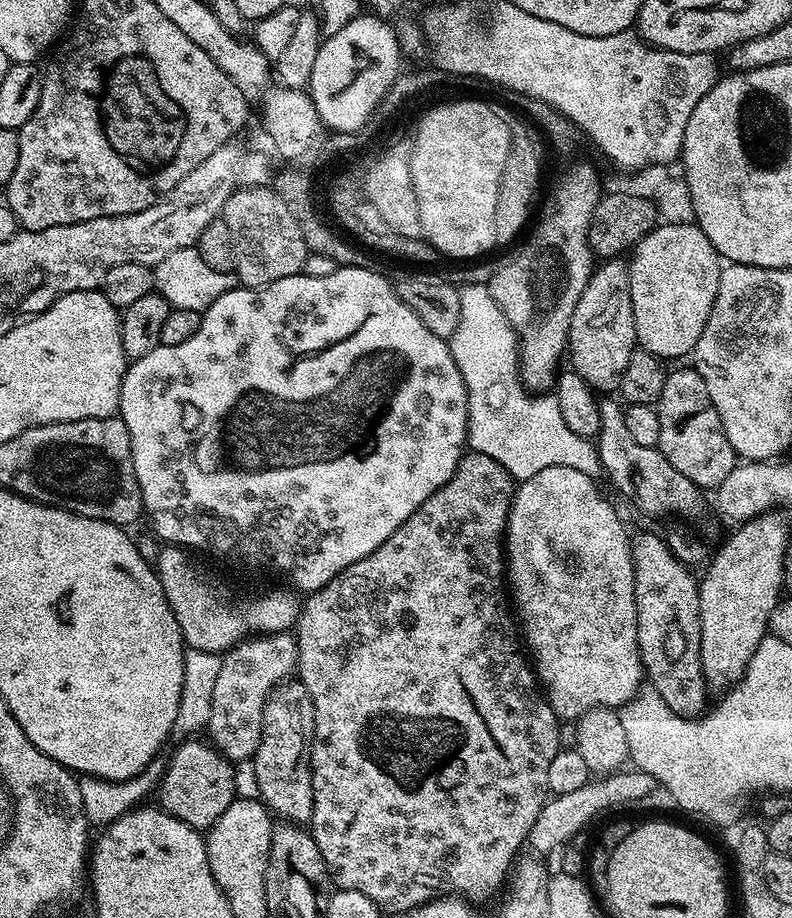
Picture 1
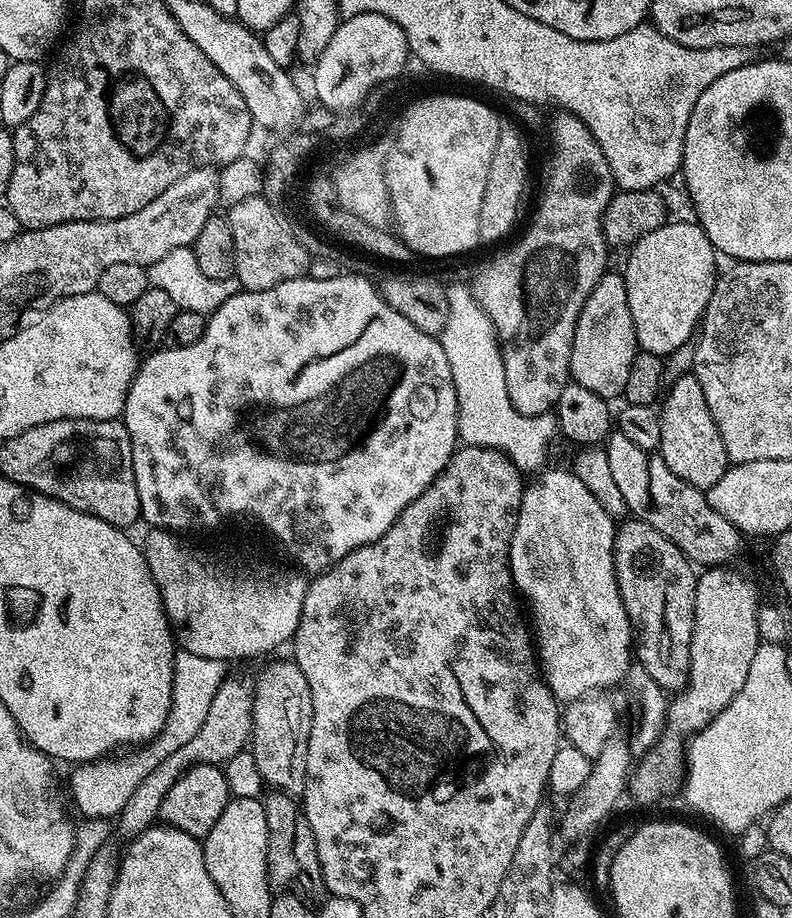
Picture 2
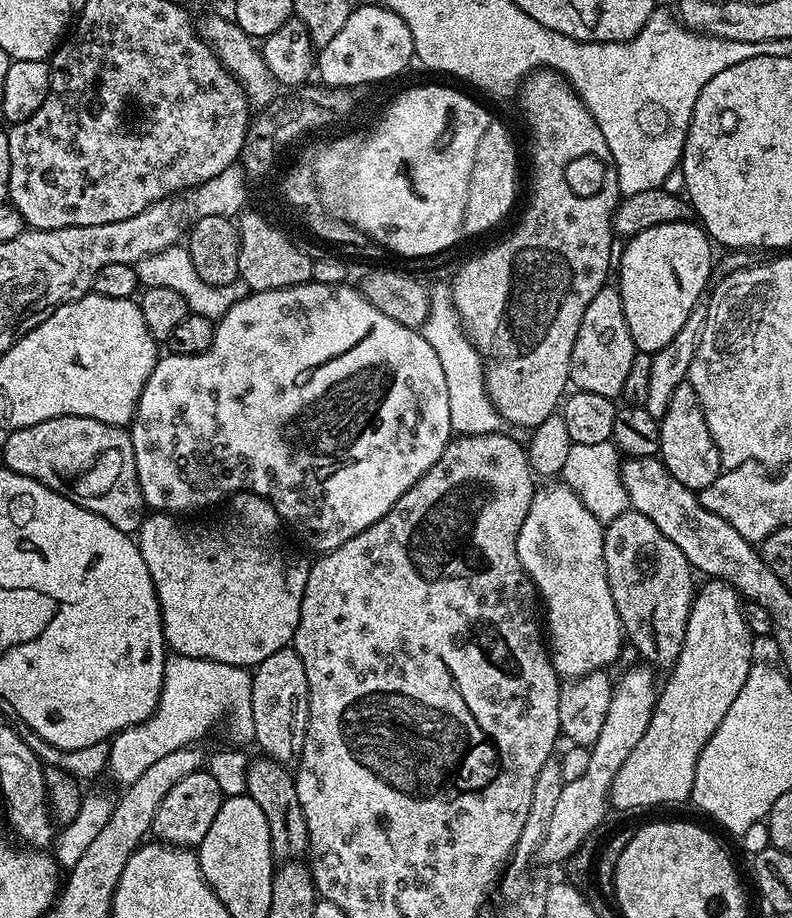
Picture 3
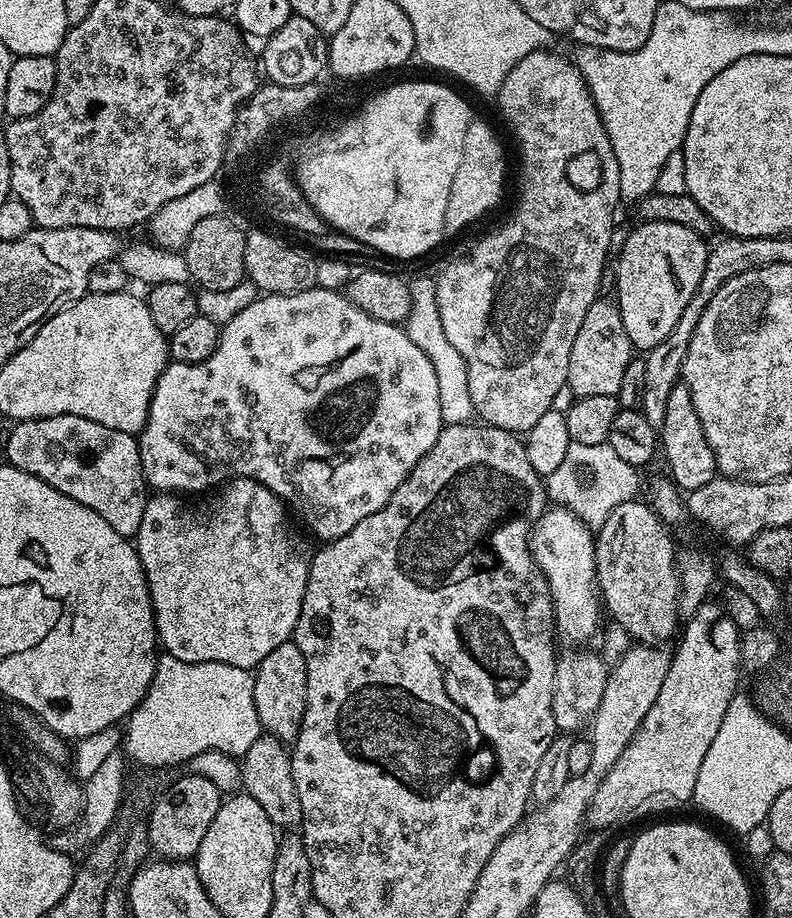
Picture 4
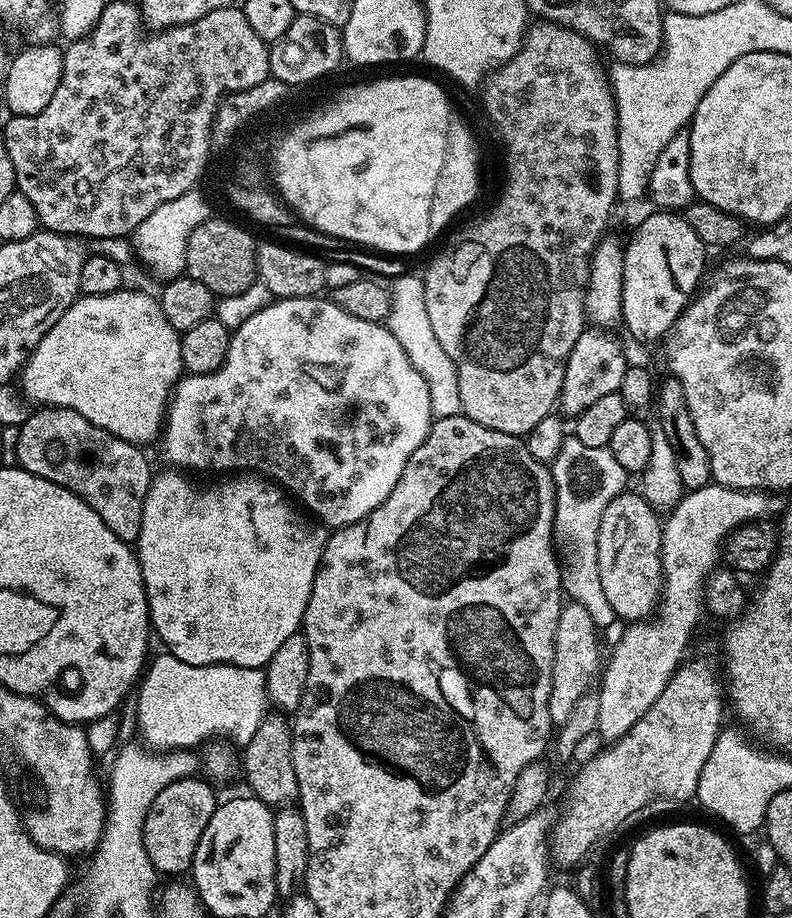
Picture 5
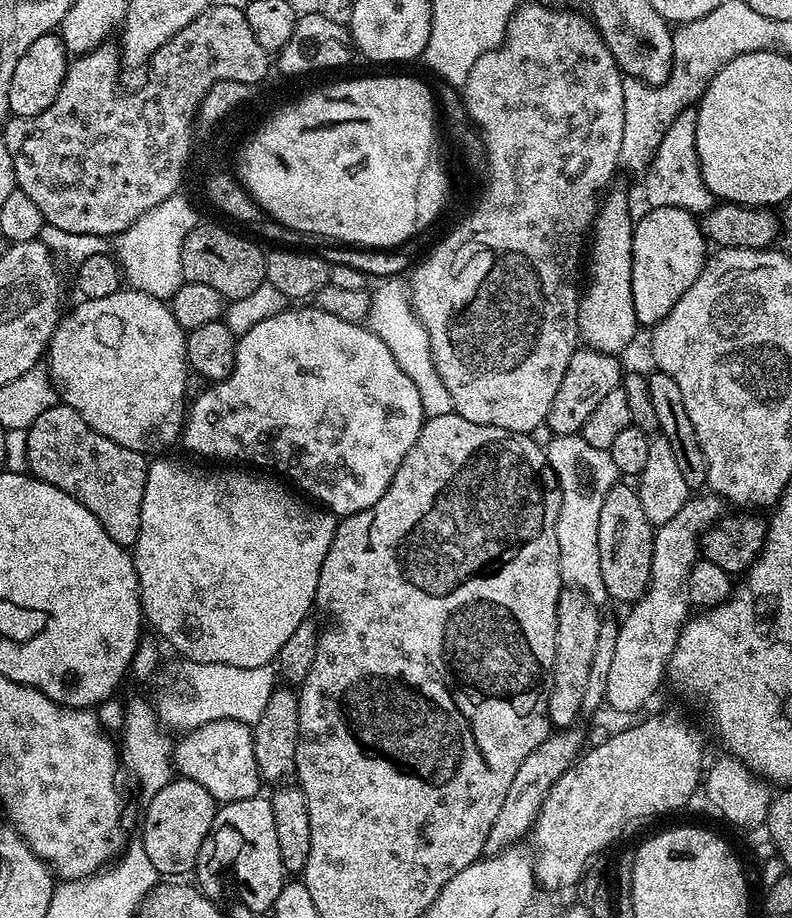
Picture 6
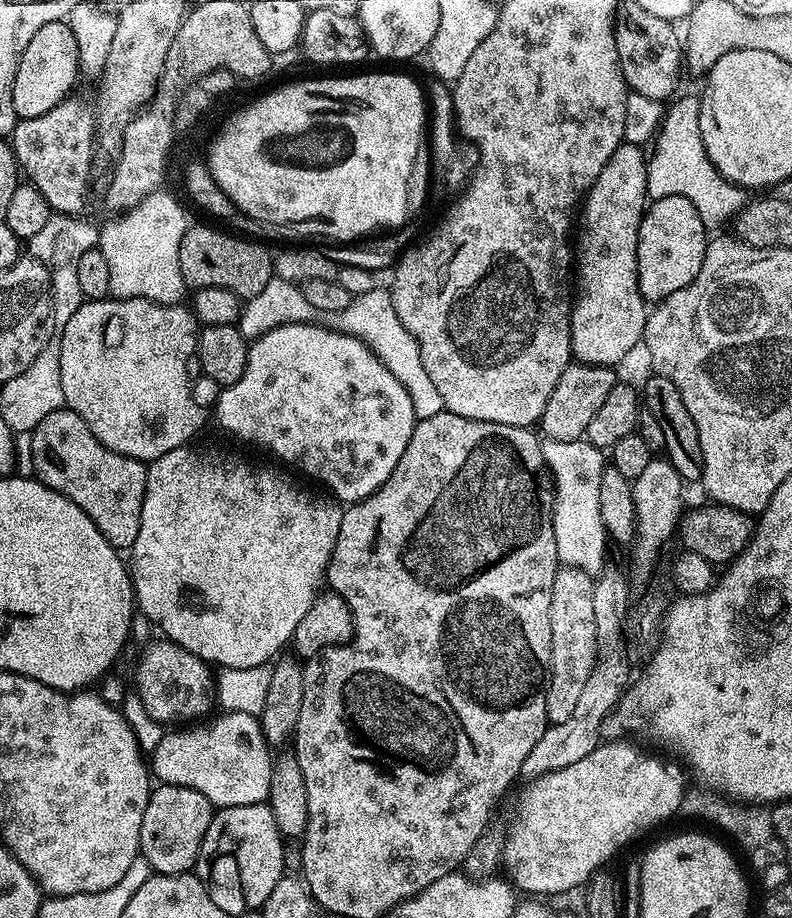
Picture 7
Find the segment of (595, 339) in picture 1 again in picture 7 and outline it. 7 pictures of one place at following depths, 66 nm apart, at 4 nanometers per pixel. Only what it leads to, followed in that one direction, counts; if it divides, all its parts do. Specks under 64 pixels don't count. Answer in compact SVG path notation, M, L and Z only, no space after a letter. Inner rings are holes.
M569 362L566 370L562 370L562 378L558 378L558 386L554 386L554 394L550 394L550 402L546 402L546 410L538 421L539 431L544 431L547 439L558 442L585 439L594 413L602 407L602 402L606 402L610 390L614 390L618 382L618 376L612 372L615 371L603 364Z

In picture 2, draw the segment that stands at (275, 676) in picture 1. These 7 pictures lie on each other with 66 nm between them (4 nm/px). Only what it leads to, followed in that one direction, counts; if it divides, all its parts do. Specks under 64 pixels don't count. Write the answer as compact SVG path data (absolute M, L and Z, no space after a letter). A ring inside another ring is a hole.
M229 675L218 686L218 694L214 694L214 702L210 702L210 710L206 714L206 722L202 722L202 730L190 738L180 749L174 750L170 758L162 758L146 779L134 790L130 802L120 812L118 823L127 834L144 832L147 828L157 823L162 806L162 798L170 792L170 786L194 764L214 764L224 766L228 760L234 758L239 752L249 747L252 739L252 689L253 681L244 676Z

